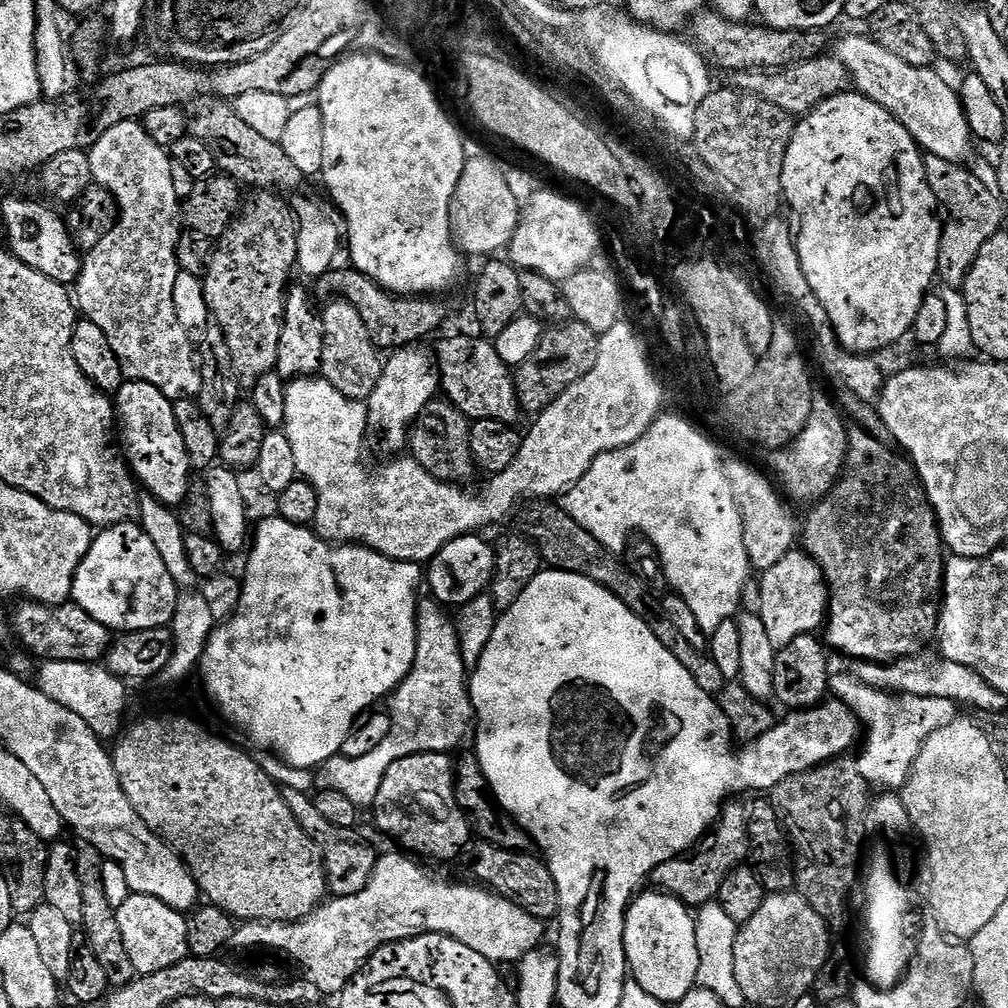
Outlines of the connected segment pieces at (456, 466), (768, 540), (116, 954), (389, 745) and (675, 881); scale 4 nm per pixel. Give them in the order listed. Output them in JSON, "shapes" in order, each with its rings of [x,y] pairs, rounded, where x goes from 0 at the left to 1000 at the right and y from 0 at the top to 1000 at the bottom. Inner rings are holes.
{"shapes":[[[[434,395],[428,397],[423,403],[423,407],[419,407],[419,411],[415,411],[415,415],[409,418],[408,426],[405,430],[405,438],[403,441],[408,455],[413,456],[417,461],[423,465],[431,474],[440,476],[443,480],[451,480],[453,482],[459,481],[459,476],[464,476],[468,471],[474,468],[472,456],[468,452],[466,446],[466,427],[468,421],[463,413],[458,412],[454,406],[444,397]]],[[[724,454],[718,456],[718,465],[720,466],[720,478],[724,478],[724,486],[728,490],[728,494],[730,495],[730,501],[734,504],[734,513],[736,514],[736,526],[738,527],[738,537],[740,538],[740,550],[742,551],[742,558],[743,561],[747,564],[751,563],[751,568],[757,569],[760,565],[764,565],[764,562],[768,562],[768,558],[776,558],[776,554],[781,550],[781,548],[787,547],[788,541],[786,540],[789,538],[791,539],[792,536],[792,528],[790,532],[790,520],[786,517],[786,512],[782,509],[783,501],[780,499],[779,493],[775,491],[773,487],[770,488],[766,485],[766,480],[764,477],[761,476],[760,473],[757,472],[756,469],[753,468],[750,464],[745,464],[744,461],[741,460],[738,456],[724,456]]],[[[82,835],[74,838],[75,862],[77,875],[81,875],[81,924],[87,934],[87,941],[97,950],[101,962],[105,965],[111,980],[120,980],[134,972],[136,965],[133,954],[129,954],[129,946],[125,946],[125,938],[121,936],[121,922],[117,919],[117,911],[113,899],[105,892],[105,883],[101,879],[101,859],[105,850],[91,837]]],[[[423,593],[423,595],[418,594],[416,598],[414,598],[413,601],[413,648],[410,651],[410,657],[408,660],[408,663],[406,664],[405,668],[402,669],[401,675],[398,676],[396,680],[392,683],[392,686],[388,688],[384,691],[383,699],[385,698],[385,701],[383,701],[383,707],[386,712],[386,726],[385,730],[382,732],[382,734],[377,738],[376,740],[373,740],[369,746],[365,746],[365,748],[361,748],[361,750],[357,751],[347,751],[342,748],[338,748],[336,750],[332,750],[329,753],[325,753],[324,756],[322,756],[321,759],[318,759],[317,762],[314,763],[314,766],[313,769],[311,768],[311,765],[309,763],[304,762],[290,762],[287,760],[287,758],[282,757],[278,752],[272,748],[265,749],[267,750],[265,753],[261,753],[261,759],[262,762],[266,765],[266,770],[269,771],[271,775],[275,777],[275,779],[278,779],[279,781],[290,783],[290,784],[296,784],[297,786],[305,786],[307,787],[311,782],[309,782],[312,778],[312,772],[311,770],[313,770],[313,779],[312,780],[314,785],[317,785],[319,783],[327,783],[327,784],[335,784],[336,787],[342,788],[343,792],[347,792],[349,796],[353,798],[355,802],[365,802],[368,801],[370,795],[373,794],[373,790],[375,788],[375,782],[379,778],[379,772],[382,771],[383,764],[387,762],[397,752],[403,752],[404,750],[410,750],[411,748],[419,748],[420,746],[443,746],[447,747],[449,745],[448,742],[452,742],[456,738],[456,733],[459,732],[460,729],[464,726],[464,717],[467,719],[470,714],[470,707],[468,704],[468,693],[466,691],[466,679],[465,676],[462,674],[462,667],[460,671],[460,659],[462,662],[464,662],[464,665],[471,664],[472,659],[474,656],[476,656],[476,651],[479,649],[479,647],[482,645],[482,641],[486,637],[486,633],[488,632],[487,626],[481,625],[481,627],[468,627],[468,611],[466,608],[462,607],[464,605],[460,605],[457,607],[460,607],[456,611],[456,616],[453,617],[452,623],[450,620],[447,619],[446,616],[444,616],[444,611],[440,607],[441,604],[438,602],[436,598],[433,597],[433,595],[429,593]]],[[[722,796],[719,797],[716,802],[716,809],[709,814],[708,820],[686,842],[685,847],[680,847],[677,849],[670,849],[667,853],[662,853],[661,855],[657,855],[653,860],[648,863],[647,868],[645,870],[645,877],[648,882],[661,885],[663,888],[668,889],[669,891],[673,891],[677,894],[678,897],[683,898],[684,902],[690,903],[693,902],[695,897],[705,897],[707,894],[711,892],[714,888],[714,884],[716,883],[716,875],[720,875],[720,867],[724,867],[729,861],[735,860],[739,856],[740,850],[743,848],[744,842],[742,839],[742,802],[739,799],[734,798],[726,798],[730,796]]]]}

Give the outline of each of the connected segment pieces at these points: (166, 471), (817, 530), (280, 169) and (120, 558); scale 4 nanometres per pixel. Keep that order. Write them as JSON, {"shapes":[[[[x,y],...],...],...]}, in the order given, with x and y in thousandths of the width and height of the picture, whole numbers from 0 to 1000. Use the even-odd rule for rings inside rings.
{"shapes":[[[[127,377],[113,390],[117,439],[138,483],[158,500],[182,500],[192,465],[185,450],[185,438],[173,419],[172,398],[153,383],[140,377]]],[[[845,423],[840,426],[841,449],[838,452],[837,464],[829,473],[829,481],[818,490],[809,501],[810,504],[802,512],[802,529],[797,529],[796,544],[809,556],[810,561],[816,565],[817,575],[821,578],[821,605],[819,608],[819,627],[821,623],[820,638],[846,651],[846,656],[856,657],[893,657],[896,651],[909,651],[931,627],[933,618],[933,604],[935,602],[935,584],[937,581],[937,562],[938,559],[938,541],[937,533],[933,530],[933,519],[929,517],[929,508],[921,496],[921,487],[913,477],[913,471],[904,456],[898,454],[888,443],[882,441],[869,433],[865,433],[859,426]]],[[[214,95],[192,97],[185,105],[185,114],[188,134],[196,137],[196,141],[204,141],[212,153],[215,168],[239,184],[251,183],[254,188],[282,188],[278,187],[298,187],[304,183],[300,169],[292,165],[278,142],[255,133],[236,115],[227,100]]],[[[128,518],[113,520],[110,524],[94,529],[89,546],[81,554],[75,566],[70,594],[77,601],[81,601],[85,609],[97,613],[97,617],[101,617],[106,623],[119,629],[126,629],[170,620],[176,590],[177,580],[173,577],[173,573],[169,573],[169,565],[165,565],[165,561],[161,559],[161,553],[157,551],[153,538],[149,538],[149,534],[138,519]]]]}

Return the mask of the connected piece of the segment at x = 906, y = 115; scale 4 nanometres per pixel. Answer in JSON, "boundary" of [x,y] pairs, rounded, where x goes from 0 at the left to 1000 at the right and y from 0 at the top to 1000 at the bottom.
{"boundary":[[[861,34],[835,37],[829,44],[827,55],[835,62],[835,65],[839,65],[848,90],[871,101],[871,105],[883,109],[883,113],[887,113],[887,117],[891,117],[891,121],[895,121],[895,125],[899,125],[899,129],[903,129],[903,133],[918,152],[949,161],[959,160],[960,150],[963,149],[964,143],[966,144],[966,136],[963,129],[960,128],[956,106],[952,103],[949,88],[945,84],[943,87],[929,72],[928,66],[903,65],[903,62],[895,62],[895,58],[891,58],[891,54],[883,54],[883,50],[879,50]]]}

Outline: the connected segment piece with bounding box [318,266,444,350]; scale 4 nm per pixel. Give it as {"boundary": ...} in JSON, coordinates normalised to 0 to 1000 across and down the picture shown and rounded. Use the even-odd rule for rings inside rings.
{"boundary":[[[330,265],[328,269],[316,275],[315,282],[321,290],[329,290],[330,295],[345,298],[355,312],[359,312],[359,319],[367,331],[367,335],[378,347],[392,347],[404,345],[421,339],[428,329],[437,325],[440,317],[440,306],[436,302],[436,297],[423,294],[395,294],[381,289],[376,282],[363,272],[359,272],[351,265]],[[385,345],[385,346],[384,346]]]}

